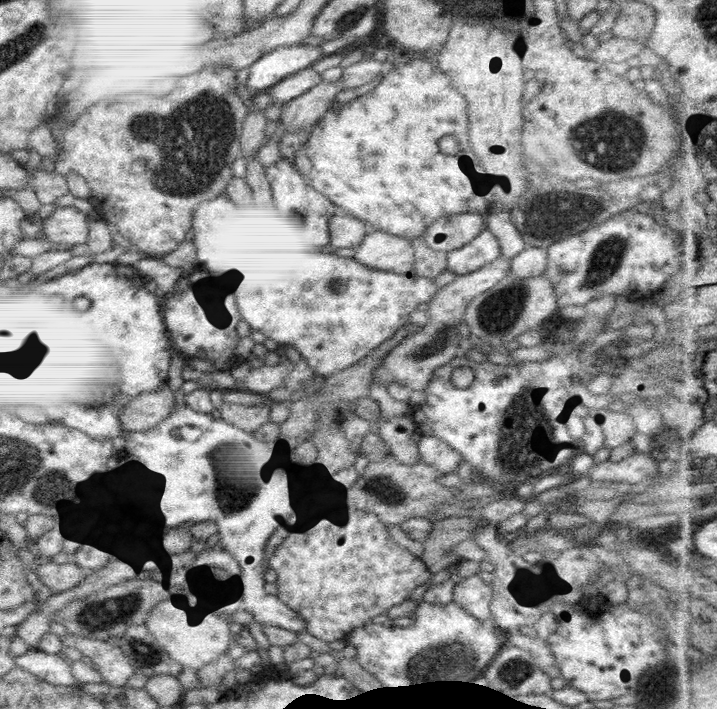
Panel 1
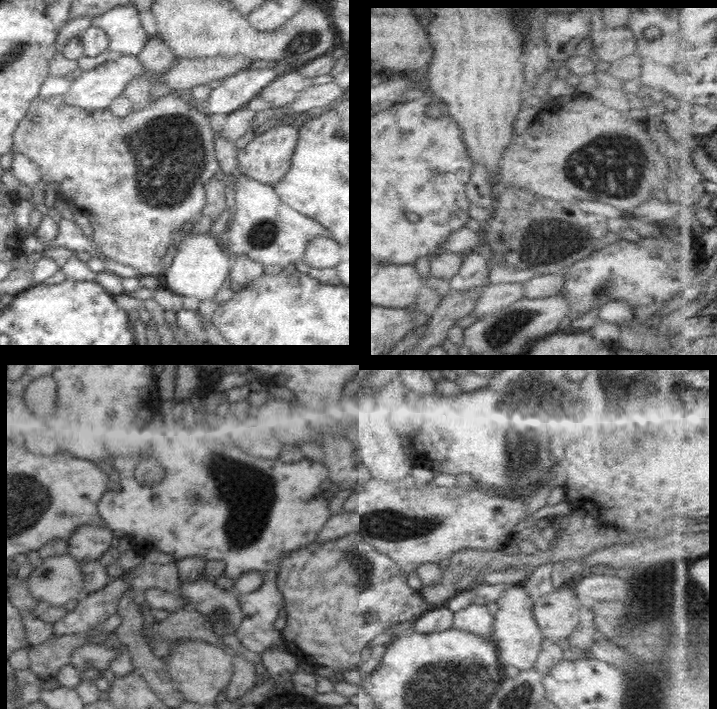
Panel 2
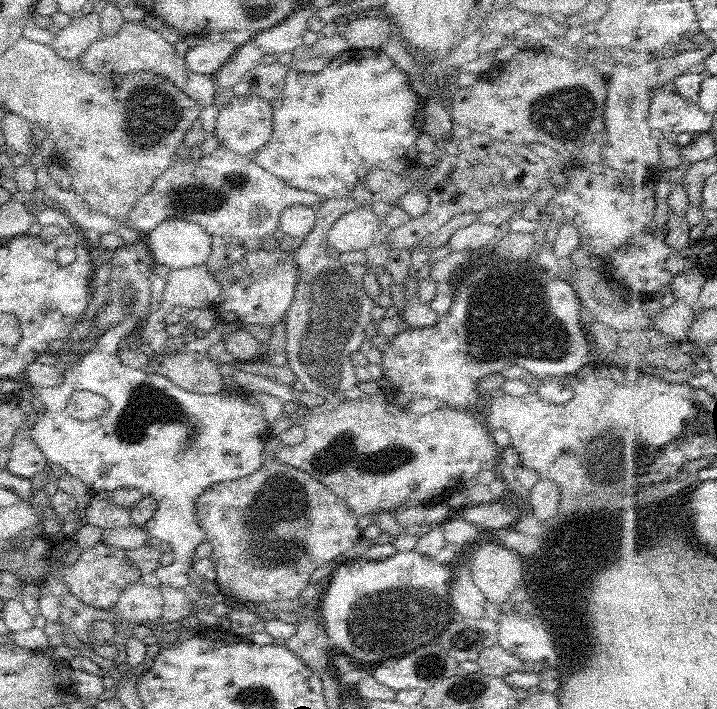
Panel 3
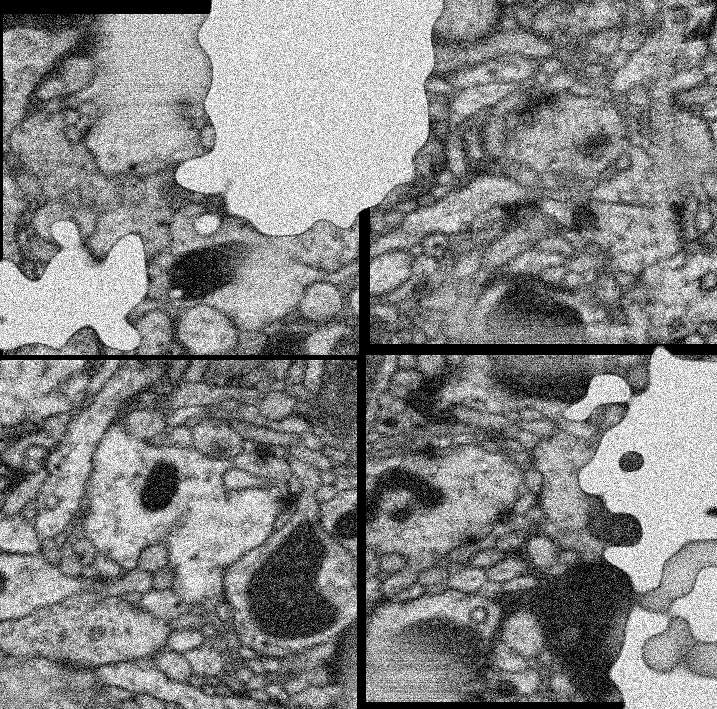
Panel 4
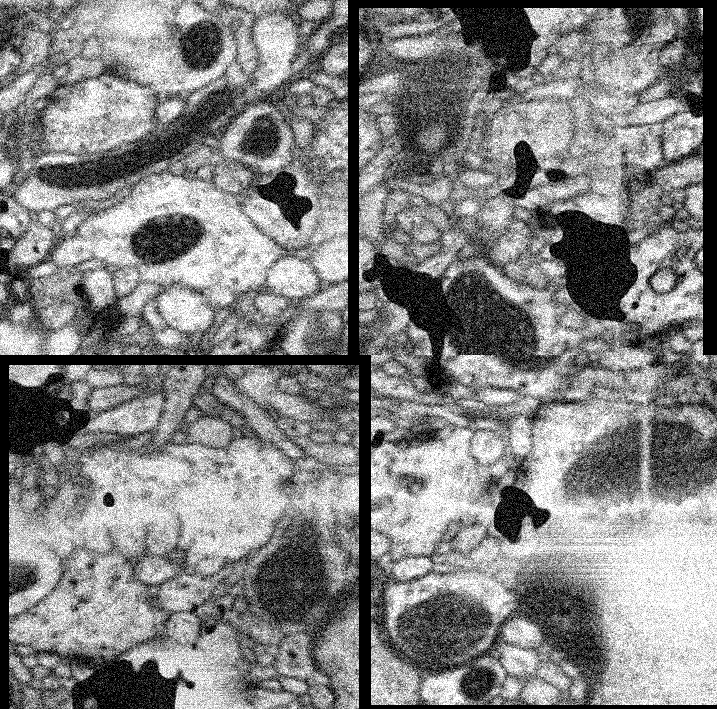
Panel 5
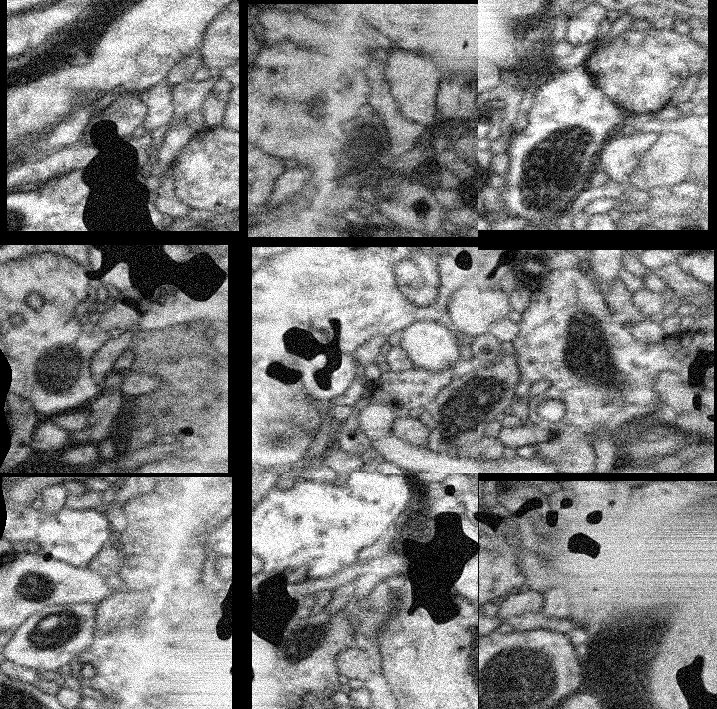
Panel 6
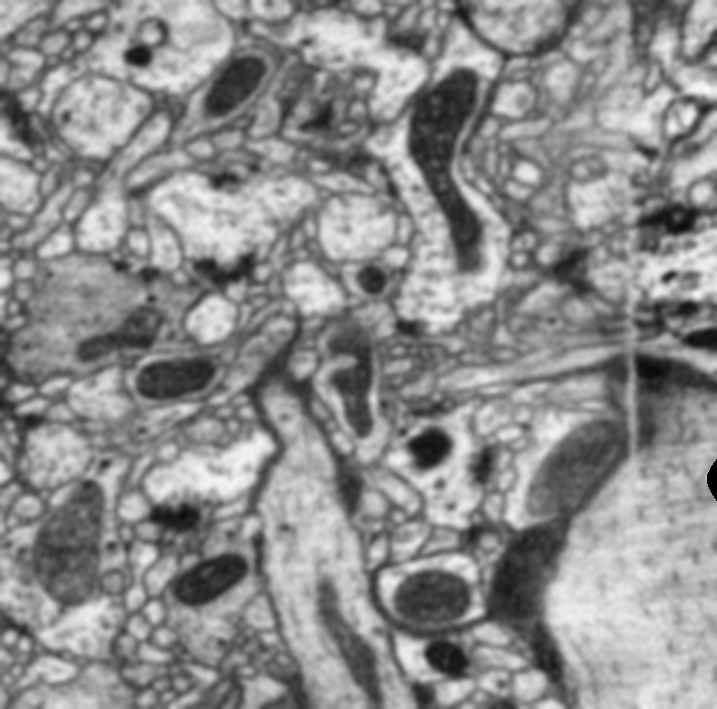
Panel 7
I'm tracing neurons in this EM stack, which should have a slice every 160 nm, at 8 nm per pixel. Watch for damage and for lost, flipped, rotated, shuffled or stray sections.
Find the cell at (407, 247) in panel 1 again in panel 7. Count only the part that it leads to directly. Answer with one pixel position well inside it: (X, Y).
(350, 228)

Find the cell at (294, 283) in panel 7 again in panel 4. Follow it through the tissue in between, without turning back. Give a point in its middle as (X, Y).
(321, 302)

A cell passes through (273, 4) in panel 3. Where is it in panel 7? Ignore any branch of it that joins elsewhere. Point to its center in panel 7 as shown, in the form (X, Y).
(198, 40)

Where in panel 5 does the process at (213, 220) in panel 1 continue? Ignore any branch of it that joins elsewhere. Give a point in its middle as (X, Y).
(183, 308)

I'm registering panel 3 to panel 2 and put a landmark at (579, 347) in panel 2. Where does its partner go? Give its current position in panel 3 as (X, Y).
(529, 297)

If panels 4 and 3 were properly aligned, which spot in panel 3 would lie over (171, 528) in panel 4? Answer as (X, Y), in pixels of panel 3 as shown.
(149, 461)

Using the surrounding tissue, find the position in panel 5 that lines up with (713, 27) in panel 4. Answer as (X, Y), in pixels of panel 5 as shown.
(664, 25)

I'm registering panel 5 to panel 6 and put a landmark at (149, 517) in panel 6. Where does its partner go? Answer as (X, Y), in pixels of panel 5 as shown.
(65, 471)

